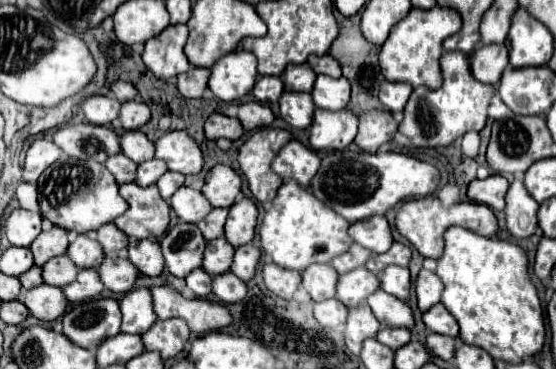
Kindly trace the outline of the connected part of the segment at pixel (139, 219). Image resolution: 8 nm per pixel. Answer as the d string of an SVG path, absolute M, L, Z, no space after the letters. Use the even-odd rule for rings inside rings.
M139 184L119 186L119 194L127 200L129 210L115 220L131 238L161 238L171 222L171 206L159 196L157 186L141 188Z

